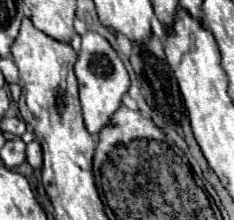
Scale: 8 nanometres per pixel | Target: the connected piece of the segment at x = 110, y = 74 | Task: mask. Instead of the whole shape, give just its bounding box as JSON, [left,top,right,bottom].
[75,31,129,133]

